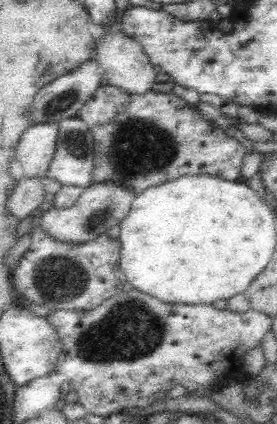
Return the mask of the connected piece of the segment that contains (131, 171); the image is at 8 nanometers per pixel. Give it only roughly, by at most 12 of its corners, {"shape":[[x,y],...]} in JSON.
{"shape":[[98,85],[88,187],[242,180],[246,146],[171,92]]}

